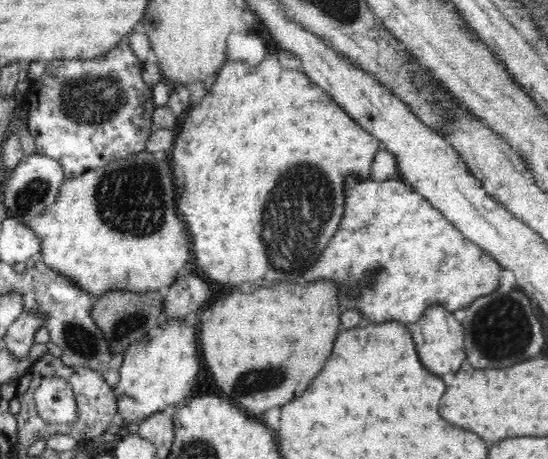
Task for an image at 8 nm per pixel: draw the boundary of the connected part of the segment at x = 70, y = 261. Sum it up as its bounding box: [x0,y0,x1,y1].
[28,152,192,299]

